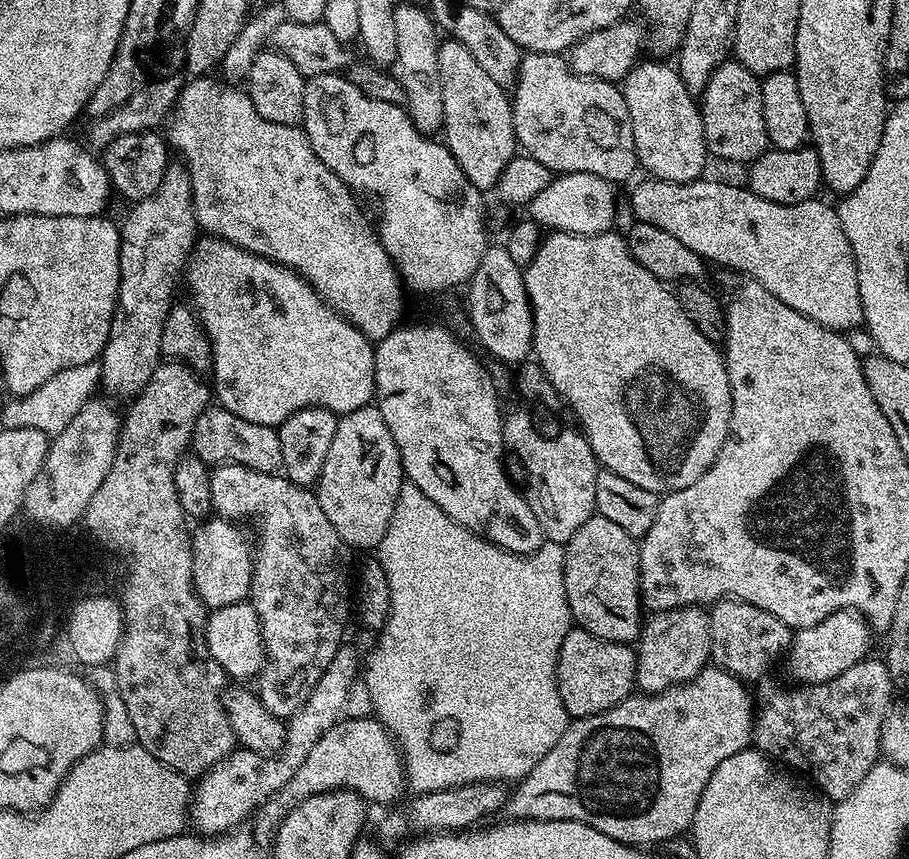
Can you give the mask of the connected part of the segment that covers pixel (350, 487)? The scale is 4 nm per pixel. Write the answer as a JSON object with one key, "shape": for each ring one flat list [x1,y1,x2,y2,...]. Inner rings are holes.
{"shape":[[369,406,343,413,336,421,334,442,330,442,330,454,326,454,326,466,322,466,314,491,326,518,330,518,330,526,338,530,349,549,379,549,405,482,394,434,390,434,390,426,379,410]]}

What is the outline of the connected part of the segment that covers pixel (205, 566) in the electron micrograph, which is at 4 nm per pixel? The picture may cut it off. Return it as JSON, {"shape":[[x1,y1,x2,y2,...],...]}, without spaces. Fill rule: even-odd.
{"shape":[[212,518,192,532,192,581,205,609,243,604,252,590,254,548,239,523]]}

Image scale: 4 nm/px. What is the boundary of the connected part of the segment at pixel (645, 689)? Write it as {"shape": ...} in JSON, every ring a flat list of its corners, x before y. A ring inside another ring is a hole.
{"shape":[[699,604,671,608,665,612,653,612,643,621,636,650,636,688,641,693,661,692,675,684,693,680,704,668,709,667,712,658,709,609]]}

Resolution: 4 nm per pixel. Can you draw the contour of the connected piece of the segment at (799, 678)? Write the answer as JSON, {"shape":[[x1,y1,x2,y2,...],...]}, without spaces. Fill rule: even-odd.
{"shape":[[851,610,830,614,822,622,801,628,793,635,786,653,788,672,800,684,828,684,869,655,872,635,873,629,863,616]]}

